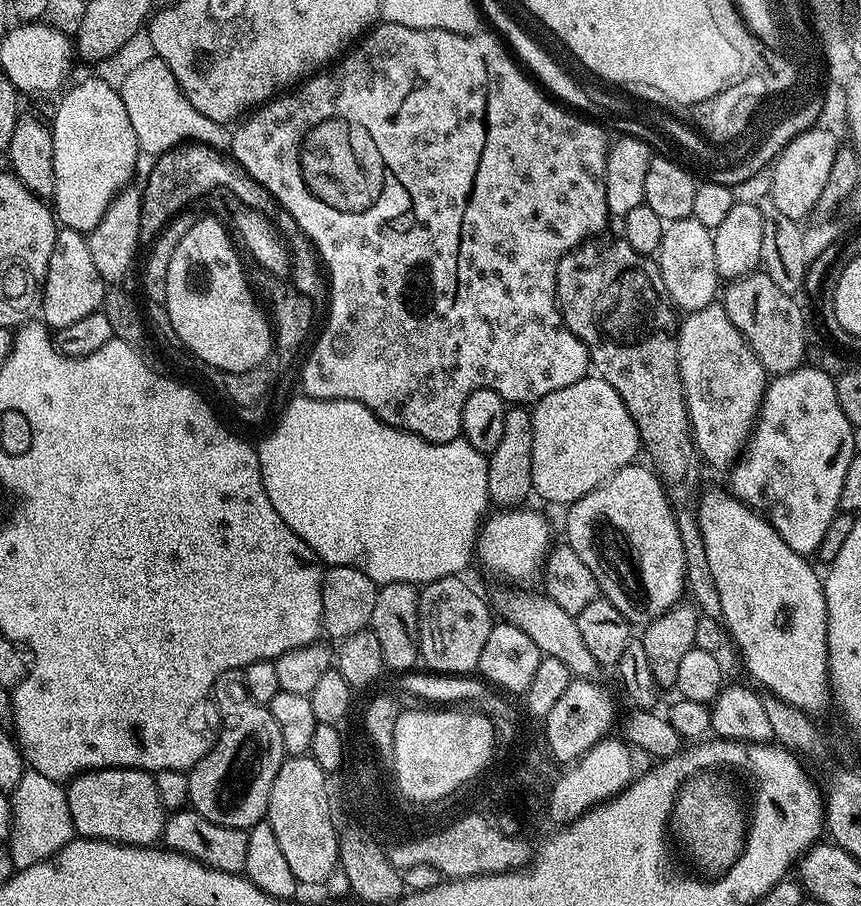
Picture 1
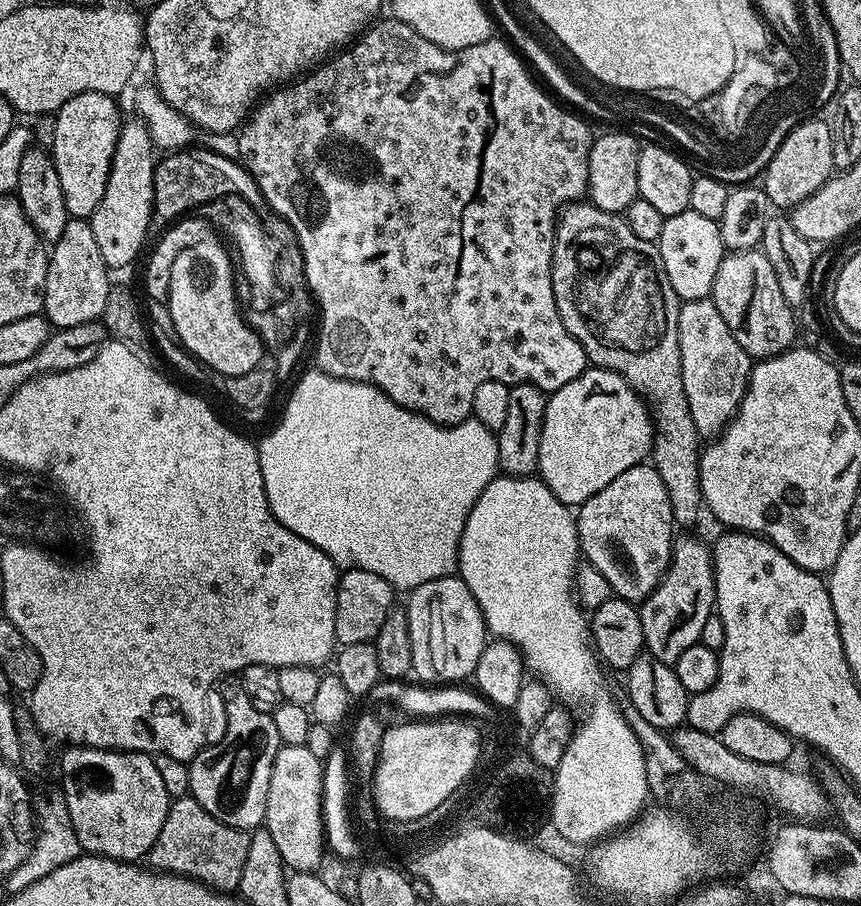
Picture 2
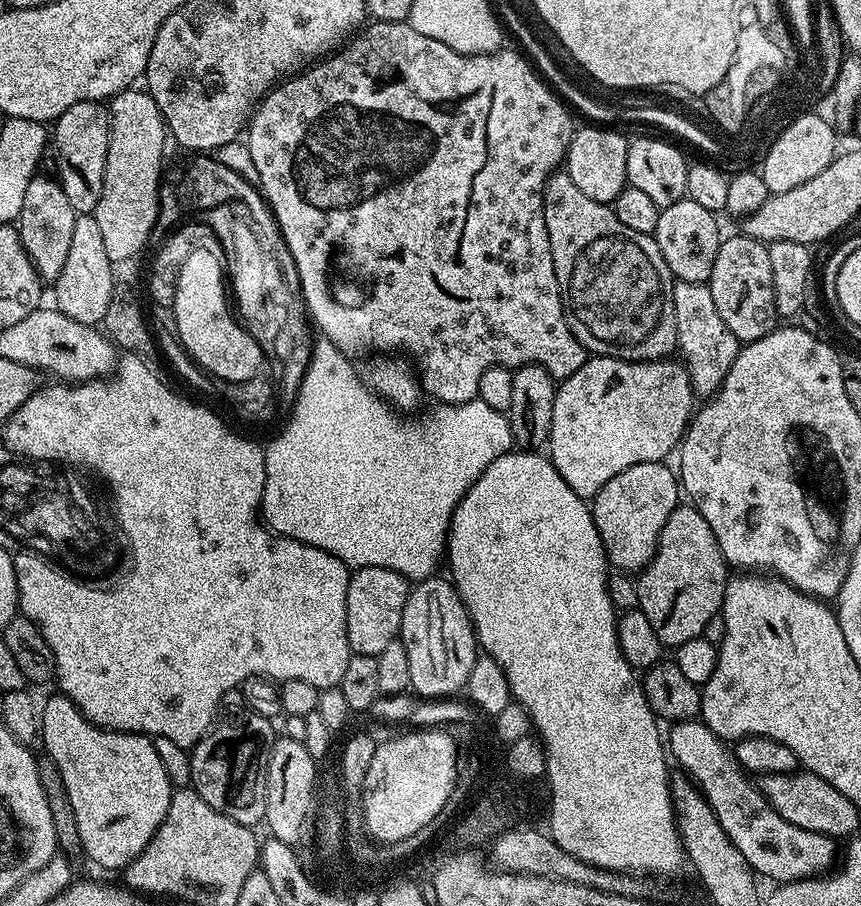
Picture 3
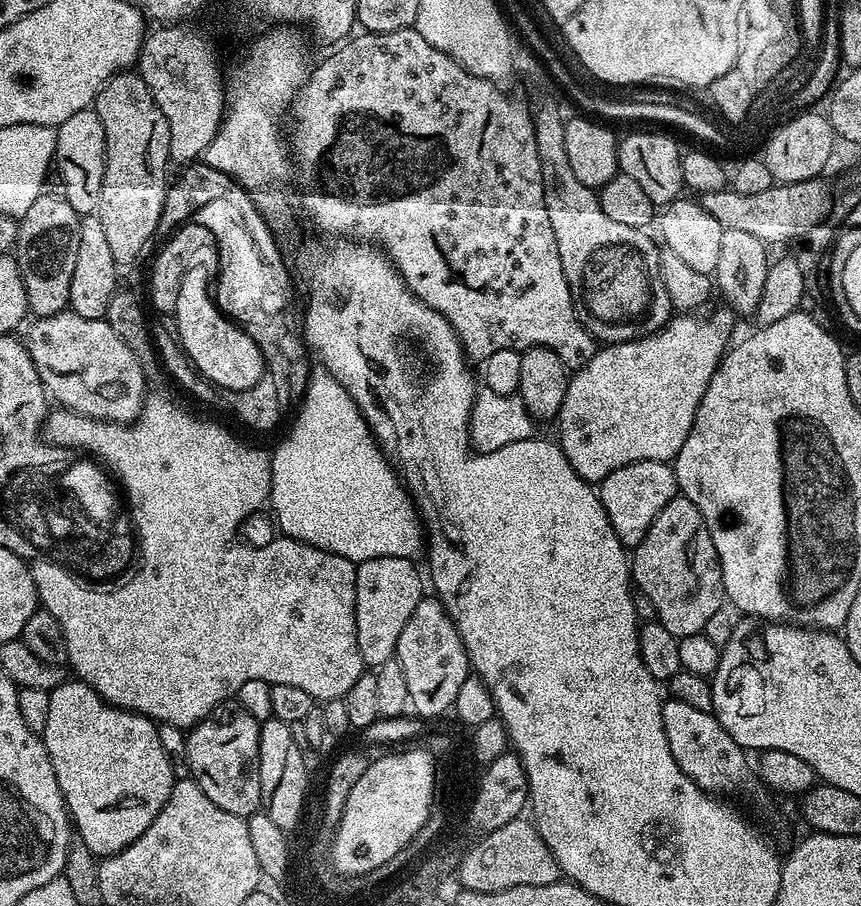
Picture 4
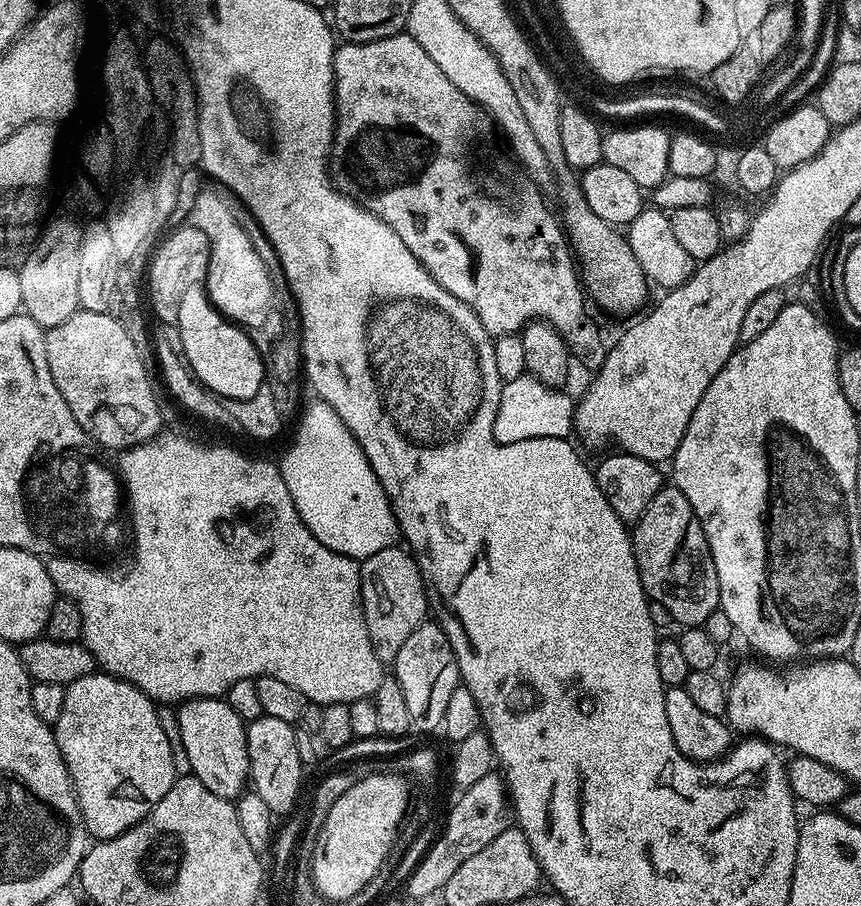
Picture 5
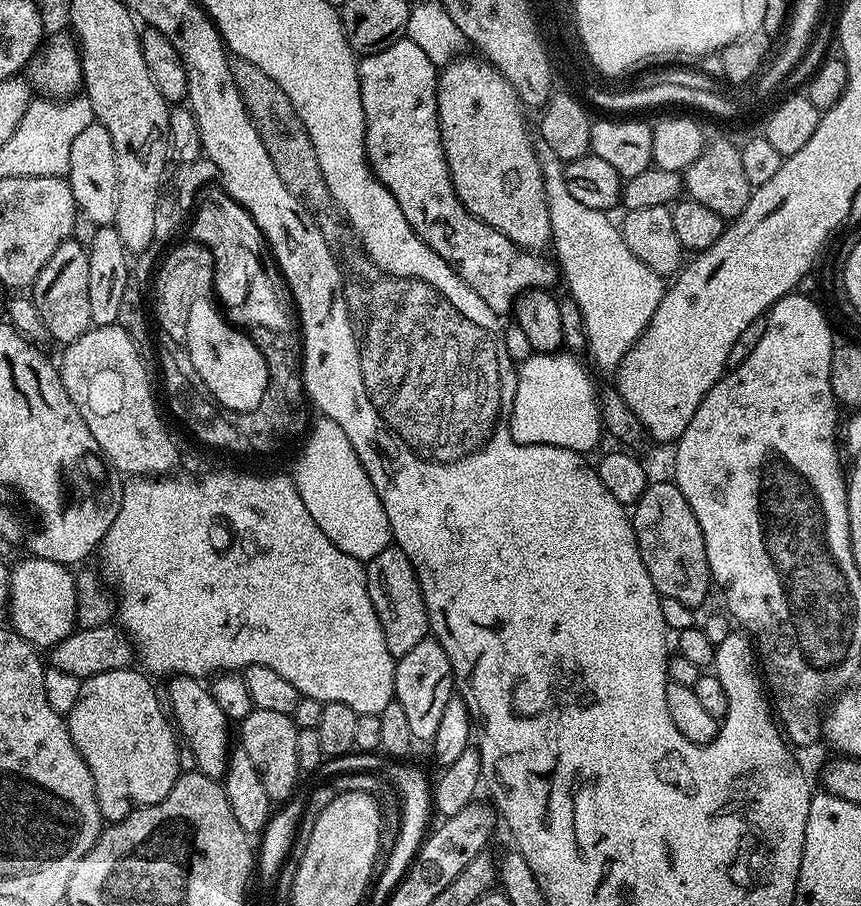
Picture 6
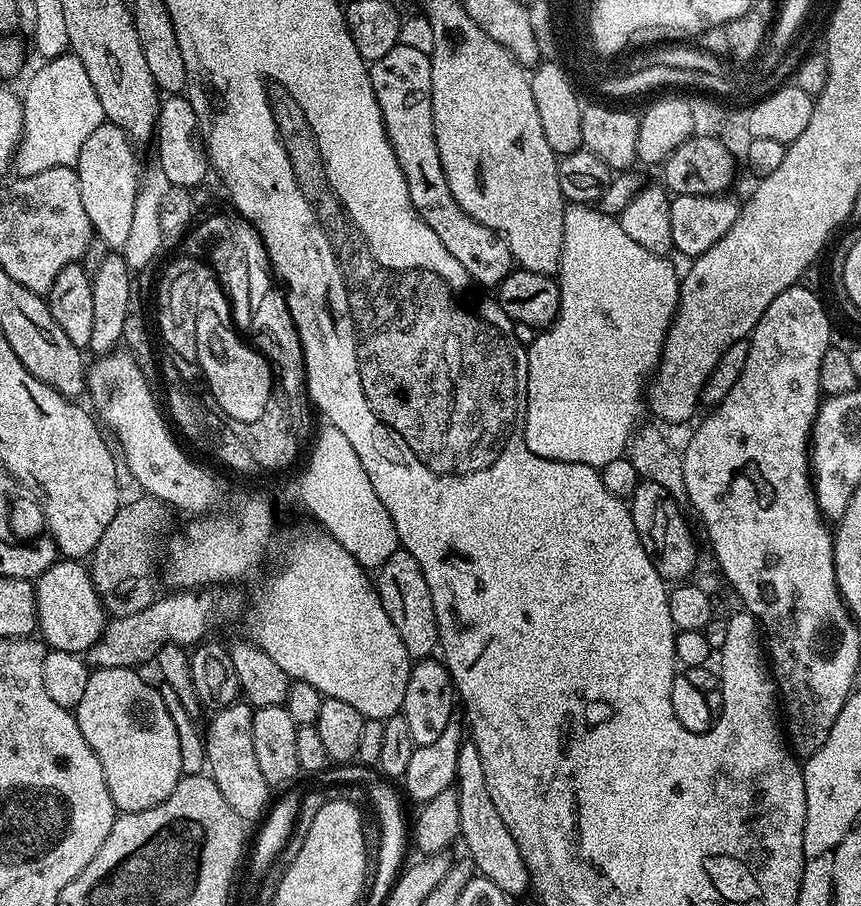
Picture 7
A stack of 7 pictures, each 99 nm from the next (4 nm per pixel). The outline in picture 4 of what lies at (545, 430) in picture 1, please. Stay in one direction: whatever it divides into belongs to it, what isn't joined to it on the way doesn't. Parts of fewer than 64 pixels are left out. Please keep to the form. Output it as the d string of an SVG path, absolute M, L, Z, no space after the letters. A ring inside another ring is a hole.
M720 306L709 316L700 315L704 314L676 314L663 328L640 340L597 347L594 358L569 375L566 398L562 398L558 417L558 443L570 466L574 466L584 481L604 480L614 470L630 466L630 462L675 461L682 442L690 434L690 426L694 426L694 414L698 414L702 394L706 394L706 386L710 386L710 378L729 347L728 335L734 321L734 313L727 306Z

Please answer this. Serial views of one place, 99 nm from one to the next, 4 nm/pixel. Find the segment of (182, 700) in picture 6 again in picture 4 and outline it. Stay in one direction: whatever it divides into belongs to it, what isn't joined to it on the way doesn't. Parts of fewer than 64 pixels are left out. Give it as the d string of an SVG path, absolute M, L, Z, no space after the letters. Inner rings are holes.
M225 702L187 733L186 754L191 779L214 806L222 806L222 810L230 810L235 816L247 818L262 808L260 725L261 721L250 718L240 704Z

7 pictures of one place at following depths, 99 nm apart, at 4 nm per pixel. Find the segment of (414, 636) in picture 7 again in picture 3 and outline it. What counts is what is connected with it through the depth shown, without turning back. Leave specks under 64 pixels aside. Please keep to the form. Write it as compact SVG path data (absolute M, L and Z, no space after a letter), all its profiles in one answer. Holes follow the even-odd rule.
M358 568L348 577L346 590L346 638L357 656L378 657L400 635L402 610L406 610L409 581L394 570Z

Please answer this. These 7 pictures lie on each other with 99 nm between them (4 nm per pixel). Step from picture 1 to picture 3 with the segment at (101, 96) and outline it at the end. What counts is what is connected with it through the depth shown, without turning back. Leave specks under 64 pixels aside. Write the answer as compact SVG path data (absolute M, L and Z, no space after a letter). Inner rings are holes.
M95 100L78 102L70 106L54 122L54 148L56 144L56 168L60 171L58 181L65 191L73 210L77 214L88 214L93 211L98 198L102 194L102 178L106 170L106 150L108 149L108 110L103 103Z

